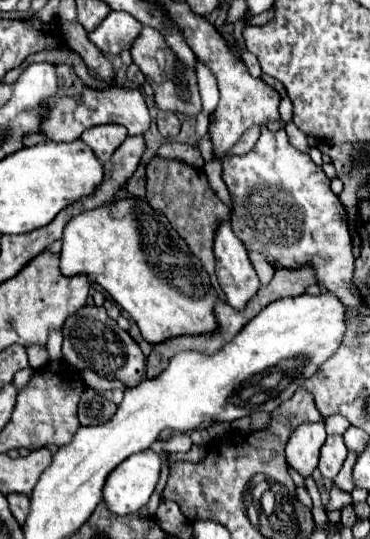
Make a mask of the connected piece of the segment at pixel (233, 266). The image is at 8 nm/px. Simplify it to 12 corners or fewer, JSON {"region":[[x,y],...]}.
{"region":[[219,222],[215,276],[227,302],[243,308],[261,286],[247,248]]}

